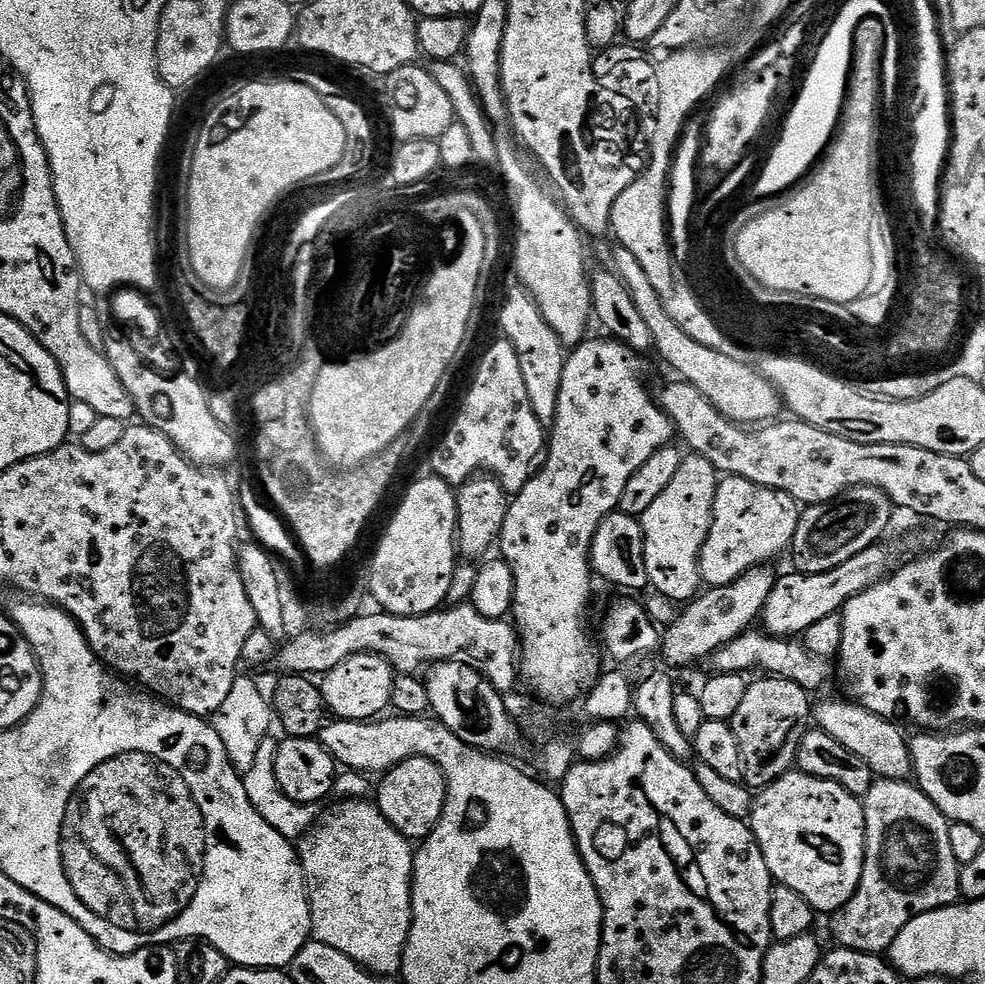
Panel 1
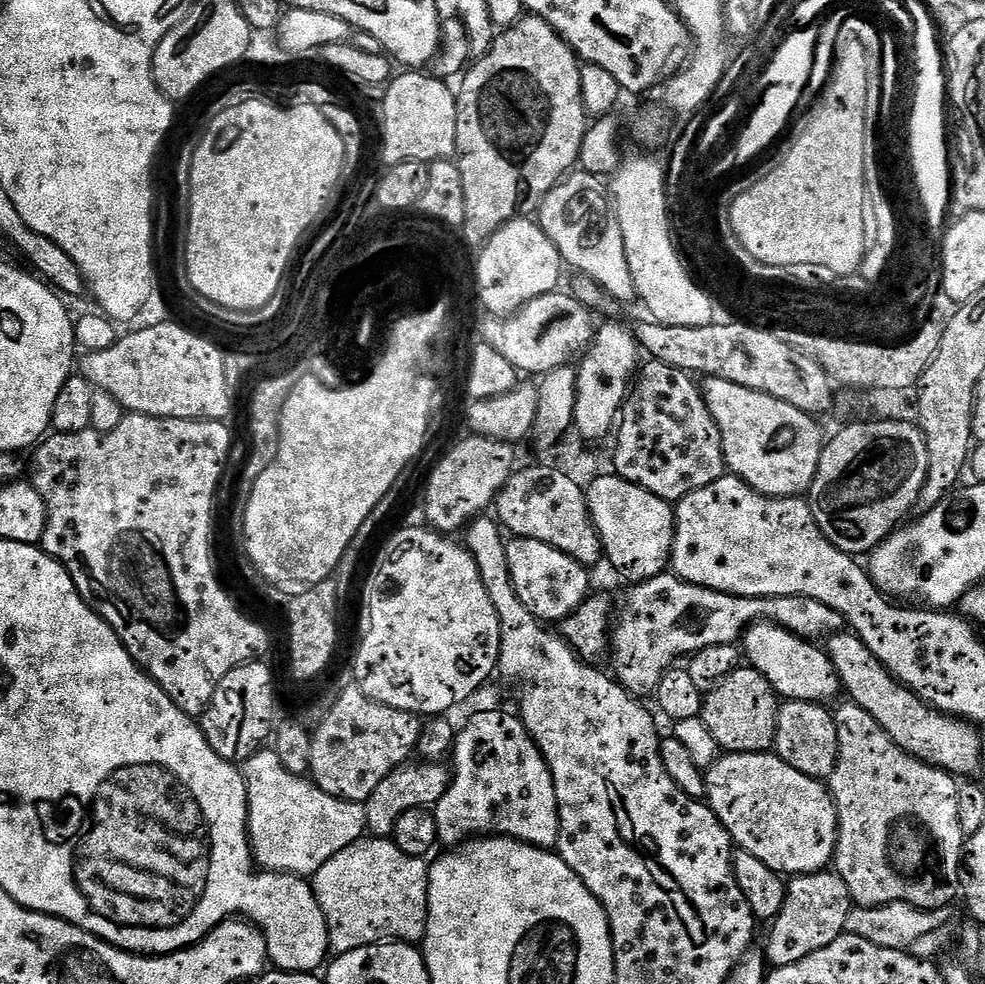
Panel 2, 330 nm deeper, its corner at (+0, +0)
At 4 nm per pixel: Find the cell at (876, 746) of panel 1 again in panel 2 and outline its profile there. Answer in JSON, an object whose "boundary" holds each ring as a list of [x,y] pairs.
{"boundary":[[[757,622],[748,627],[742,637],[742,652],[747,663],[766,682],[770,682],[777,697],[784,700],[809,700],[815,704],[829,702],[841,695],[840,679],[823,647],[815,648],[811,639],[793,636],[790,630],[771,622]]]}

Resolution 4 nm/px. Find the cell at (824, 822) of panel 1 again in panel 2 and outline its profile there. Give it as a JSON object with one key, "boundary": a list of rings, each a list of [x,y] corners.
{"boundary":[[[730,752],[707,769],[704,785],[708,791],[706,803],[722,826],[732,836],[732,843],[741,852],[754,854],[770,870],[789,877],[805,876],[825,871],[836,854],[836,836],[840,832],[840,819],[836,817],[836,804],[832,793],[821,781],[806,774],[798,774],[794,766],[782,762],[780,757],[767,752]]]}

